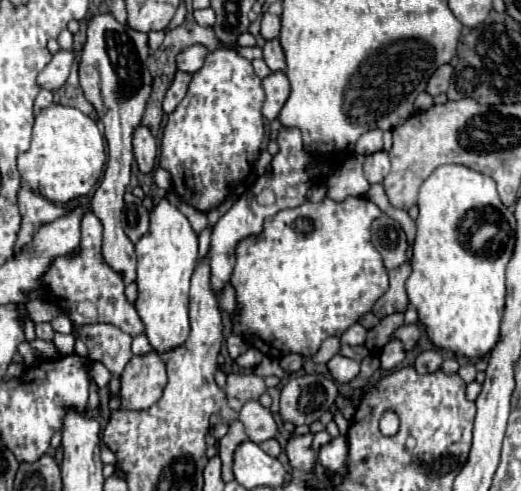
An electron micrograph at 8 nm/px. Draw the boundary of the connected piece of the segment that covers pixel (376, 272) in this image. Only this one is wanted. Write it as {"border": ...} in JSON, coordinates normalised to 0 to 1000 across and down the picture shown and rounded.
{"border":[[[672,401],[656,413],[641,413],[633,405],[618,405],[610,413],[603,409],[587,409],[583,418],[576,422],[564,422],[564,426],[545,426],[537,434],[530,434],[526,442],[511,446],[511,458],[507,458],[507,470],[495,475],[495,479],[484,479],[484,483],[472,483],[457,495],[453,503],[453,544],[449,544],[449,556],[445,556],[445,568],[441,576],[449,580],[453,589],[453,637],[445,646],[445,674],[461,686],[468,686],[480,703],[488,703],[495,715],[503,715],[511,727],[526,727],[526,731],[537,731],[553,719],[568,719],[568,723],[580,723],[580,727],[603,727],[607,715],[614,711],[614,699],[633,686],[633,682],[656,682],[672,662],[679,662],[699,637],[714,633],[718,617],[733,605],[733,597],[741,597],[745,589],[745,552],[741,544],[733,540],[733,523],[729,515],[718,507],[718,499],[710,495],[710,454],[718,450],[718,442],[729,442],[733,430],[706,405],[695,405],[695,401]]]}

